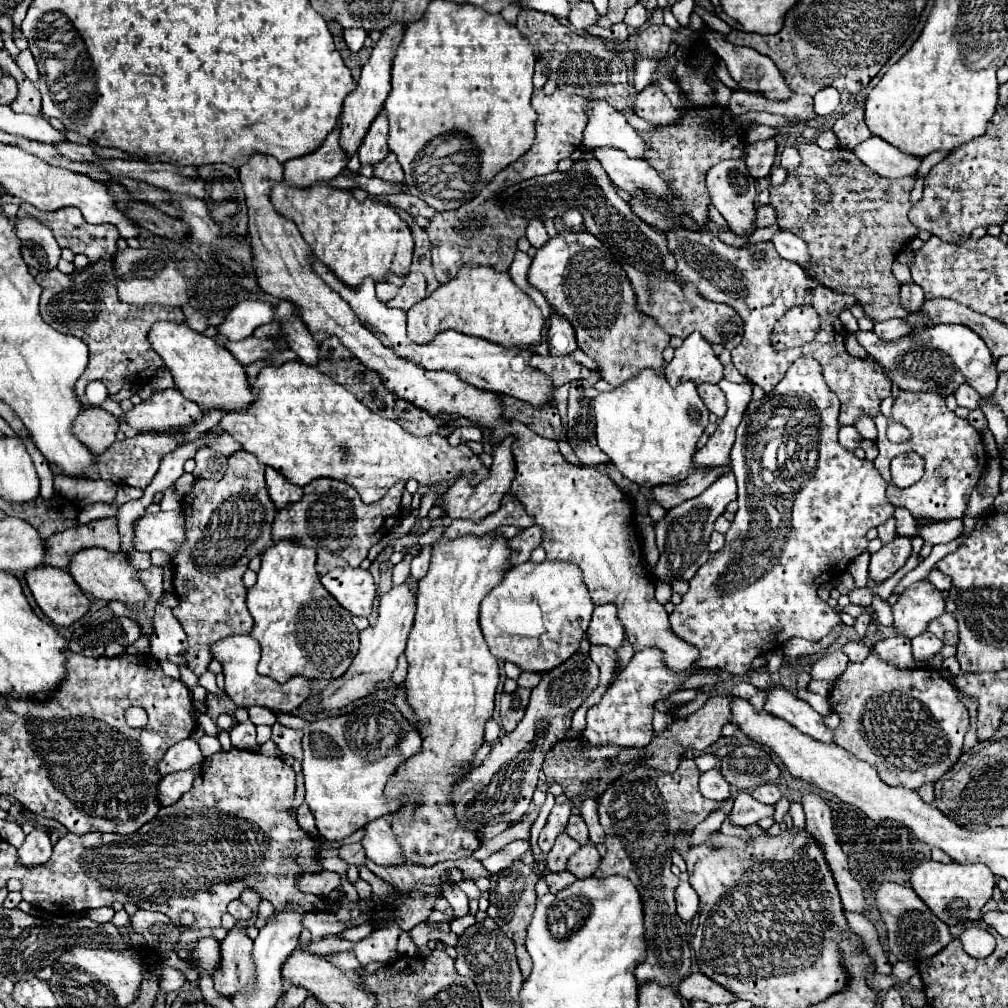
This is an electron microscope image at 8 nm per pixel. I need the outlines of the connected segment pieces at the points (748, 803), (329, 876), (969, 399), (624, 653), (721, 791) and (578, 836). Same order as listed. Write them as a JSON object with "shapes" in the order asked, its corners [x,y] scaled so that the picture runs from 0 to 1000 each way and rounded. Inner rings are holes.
{"shapes":[[[[737,785],[729,791],[729,799],[727,805],[723,807],[723,814],[731,820],[743,820],[757,811],[767,811],[767,805],[769,805],[767,799],[755,799],[743,787]]],[[[318,864],[316,868],[299,866],[299,870],[295,872],[295,882],[299,882],[301,886],[311,886],[318,892],[322,892],[334,880],[338,880],[338,870],[330,864]]],[[[953,382],[953,386],[949,386],[949,390],[947,390],[947,396],[949,396],[951,404],[959,404],[963,408],[971,406],[973,400],[975,400],[971,390],[965,384],[961,384],[961,382]]],[[[620,636],[618,640],[616,640],[616,644],[612,644],[612,652],[614,652],[614,666],[612,666],[612,670],[616,668],[616,664],[624,658],[624,654],[628,652],[628,642]]],[[[705,763],[693,771],[693,783],[695,783],[697,791],[707,793],[707,795],[719,795],[719,793],[723,793],[723,787],[725,787],[725,779],[709,763]]],[[[566,809],[564,816],[563,816],[563,828],[566,828],[570,834],[574,834],[576,838],[584,836],[584,826],[582,826],[582,818],[578,814],[576,809]]]]}

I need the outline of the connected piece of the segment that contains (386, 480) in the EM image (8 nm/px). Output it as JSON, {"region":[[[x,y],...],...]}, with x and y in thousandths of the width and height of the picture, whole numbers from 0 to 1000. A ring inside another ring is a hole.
{"region":[[[287,358],[275,366],[261,364],[251,390],[255,392],[255,398],[245,408],[221,412],[219,424],[223,424],[223,428],[233,434],[243,447],[257,453],[255,457],[271,463],[291,481],[303,483],[311,475],[318,473],[336,475],[346,479],[356,489],[360,499],[372,499],[386,487],[386,483],[396,477],[412,475],[418,479],[418,483],[432,483],[455,473],[465,473],[473,479],[485,471],[485,465],[463,441],[447,443],[438,432],[408,432],[406,428],[398,426],[394,418],[380,416],[374,410],[362,406],[362,402],[358,402],[344,386],[338,386],[338,382],[326,378],[326,374],[314,370],[313,364],[307,364],[303,360]]]}

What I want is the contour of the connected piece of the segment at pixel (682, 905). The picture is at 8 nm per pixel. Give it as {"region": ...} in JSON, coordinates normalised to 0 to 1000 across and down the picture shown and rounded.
{"region":[[[676,874],[674,880],[672,880],[672,886],[670,886],[670,892],[672,892],[672,906],[674,906],[674,910],[680,916],[684,916],[693,904],[693,890],[691,890],[691,886],[688,884],[688,880],[682,874]]]}

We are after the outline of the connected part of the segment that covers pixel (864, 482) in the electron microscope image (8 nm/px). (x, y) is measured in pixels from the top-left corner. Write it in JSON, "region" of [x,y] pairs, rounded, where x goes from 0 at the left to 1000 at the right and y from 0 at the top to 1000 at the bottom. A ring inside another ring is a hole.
{"region":[[[793,354],[781,366],[777,378],[763,392],[759,392],[753,398],[747,396],[743,400],[743,404],[739,408],[739,414],[737,414],[737,418],[731,424],[731,438],[729,438],[729,441],[725,445],[725,465],[727,465],[727,469],[731,473],[731,483],[733,483],[733,493],[731,493],[733,505],[729,509],[729,515],[725,519],[725,525],[719,531],[719,543],[713,545],[711,549],[707,549],[703,553],[703,557],[691,566],[691,570],[684,576],[684,586],[678,590],[678,596],[674,600],[670,600],[668,608],[664,610],[668,628],[676,630],[680,636],[688,638],[695,646],[695,652],[691,656],[691,662],[693,664],[725,662],[725,668],[727,670],[739,670],[739,668],[743,668],[745,656],[749,652],[759,650],[759,648],[763,648],[763,646],[779,640],[779,636],[783,636],[787,632],[795,632],[795,634],[801,634],[801,636],[813,636],[830,618],[834,618],[832,608],[828,608],[826,602],[822,602],[816,594],[811,592],[811,584],[813,584],[813,580],[820,578],[822,574],[832,572],[832,566],[830,565],[832,563],[834,563],[834,566],[839,565],[840,561],[848,553],[852,553],[854,549],[858,549],[860,539],[862,539],[858,535],[858,529],[862,525],[866,525],[866,523],[876,521],[882,513],[886,513],[888,503],[882,501],[882,495],[878,493],[880,479],[876,477],[876,473],[868,465],[866,457],[852,455],[852,453],[848,453],[846,447],[842,447],[842,445],[838,445],[838,443],[832,441],[832,438],[830,438],[830,430],[832,430],[830,414],[832,414],[832,396],[822,386],[822,382],[818,380],[816,370],[814,370],[814,362],[809,356],[805,356],[805,354]]]}

